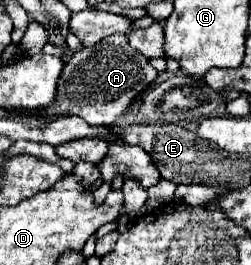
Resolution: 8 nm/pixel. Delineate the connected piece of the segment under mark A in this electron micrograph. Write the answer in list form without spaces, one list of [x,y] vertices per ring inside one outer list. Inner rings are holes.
[[[111,35],[105,37],[103,41],[97,41],[93,47],[83,47],[73,55],[73,59],[63,67],[63,73],[59,77],[59,105],[55,109],[47,109],[45,115],[79,115],[91,125],[109,125],[119,121],[121,113],[131,105],[135,95],[143,91],[147,85],[153,83],[157,71],[149,65],[147,57],[141,53],[135,53],[127,45],[127,35]]]

